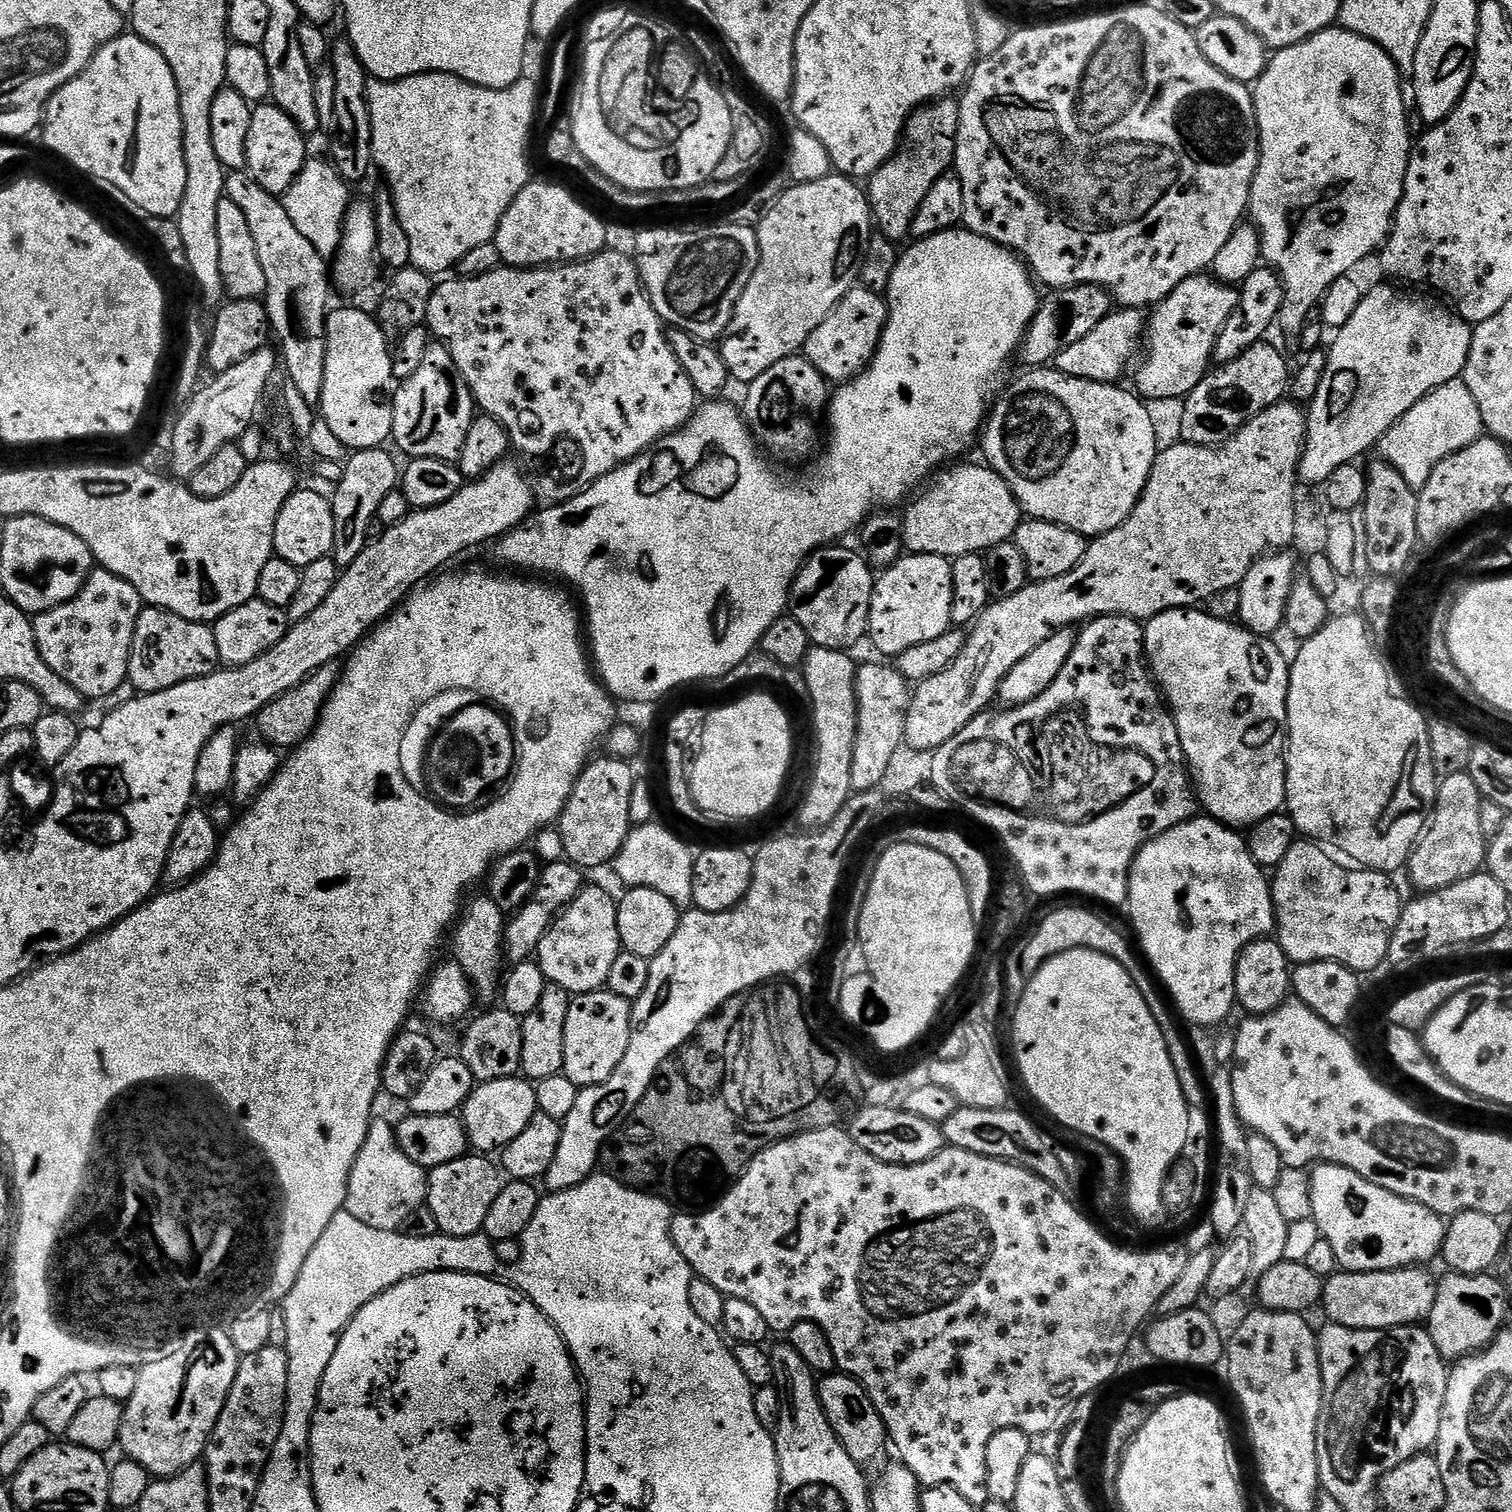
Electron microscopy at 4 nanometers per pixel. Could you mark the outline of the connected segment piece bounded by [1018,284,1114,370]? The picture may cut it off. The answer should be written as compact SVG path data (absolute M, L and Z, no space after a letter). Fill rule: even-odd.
M1093 284L1054 288L1047 295L1036 307L1034 318L1018 349L1018 360L1021 360L1025 364L1023 367L1028 370L1051 365L1056 356L1066 350L1066 346L1074 346L1074 342L1086 338L1086 334L1090 334L1090 330L1094 330L1098 322L1105 320L1114 308L1114 301L1107 290Z

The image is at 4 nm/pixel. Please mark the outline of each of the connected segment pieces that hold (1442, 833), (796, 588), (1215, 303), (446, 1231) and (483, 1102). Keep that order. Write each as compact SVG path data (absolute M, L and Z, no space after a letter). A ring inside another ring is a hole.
M1459 772L1443 777L1436 789L1436 803L1416 847L1408 857L1406 873L1417 893L1441 892L1454 882L1485 867L1486 838L1482 834L1482 806L1478 786L1470 774Z
M825 546L817 548L800 568L800 573L792 582L790 597L790 614L798 622L802 622L802 630L812 639L817 648L838 648L852 650L852 647L868 634L870 618L870 602L872 601L872 585L874 572L867 560L859 551L851 552L844 546Z
M1208 274L1191 276L1181 282L1161 304L1151 309L1147 317L1146 348L1148 344L1148 353L1145 354L1144 361L1136 372L1135 391L1148 402L1153 402L1152 400L1183 401L1184 397L1192 393L1194 386L1198 386L1198 382L1202 382L1202 378L1208 375L1218 334L1222 326L1226 326L1239 300L1239 291L1233 285L1225 284L1224 281L1217 280Z
M469 1154L446 1166L438 1166L427 1173L428 1194L426 1206L434 1210L441 1233L446 1236L472 1236L483 1229L486 1214L494 1206L502 1187L502 1172L491 1159L480 1154Z
M519 1075L477 1083L462 1109L468 1143L480 1154L492 1154L488 1152L503 1150L510 1142L514 1142L514 1138L518 1138L518 1134L522 1134L522 1130L526 1130L530 1118L534 1118L536 1111L536 1089Z

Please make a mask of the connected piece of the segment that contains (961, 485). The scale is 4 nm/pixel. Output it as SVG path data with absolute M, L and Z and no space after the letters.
M964 463L939 469L903 509L904 546L909 553L949 558L983 554L1015 537L1022 523L1022 509L1010 486L990 466Z

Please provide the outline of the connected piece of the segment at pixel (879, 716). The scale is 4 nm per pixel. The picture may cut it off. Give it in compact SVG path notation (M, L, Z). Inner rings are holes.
M880 662L884 664L863 664L861 663L856 669L856 741L854 742L854 762L850 762L850 782L852 783L853 793L871 792L879 789L886 775L886 770L889 769L890 758L894 752L898 751L905 743L904 738L904 723L906 722L906 714L908 713L908 704L912 700L912 692L910 691L909 681L905 680L904 676L888 662Z

